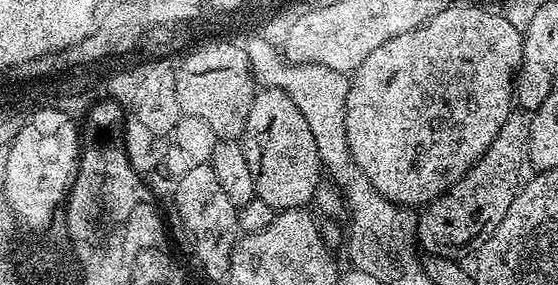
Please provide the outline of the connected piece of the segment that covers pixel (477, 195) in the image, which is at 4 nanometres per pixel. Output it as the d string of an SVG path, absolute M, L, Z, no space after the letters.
M512 112L496 132L496 140L466 175L433 202L421 207L416 242L427 255L457 259L461 250L477 251L496 232L500 220L508 216L512 200L523 185L522 169L528 166L530 118L522 112Z

